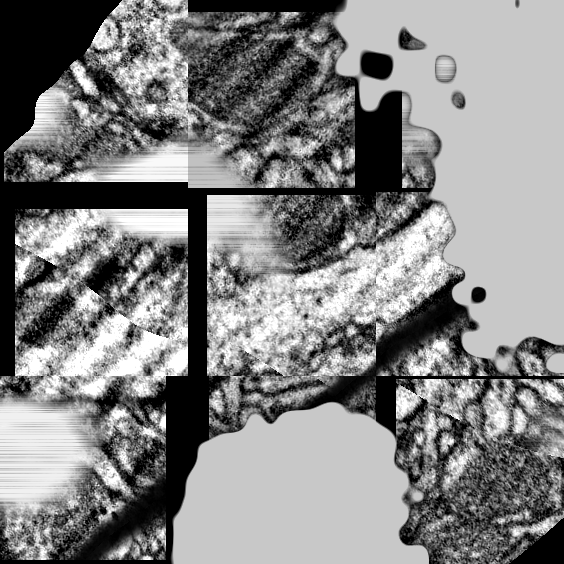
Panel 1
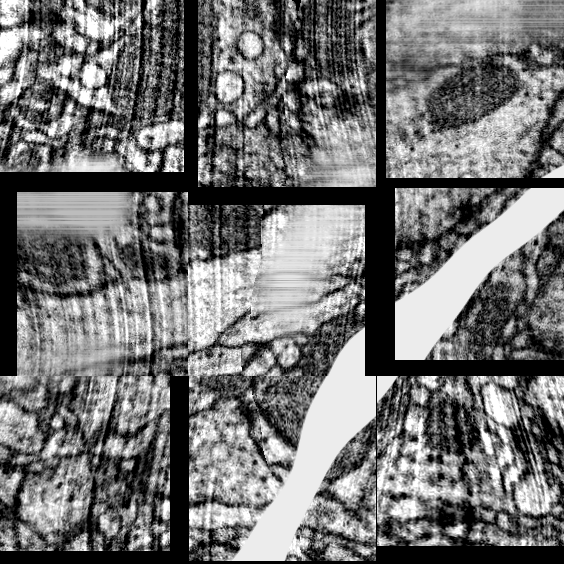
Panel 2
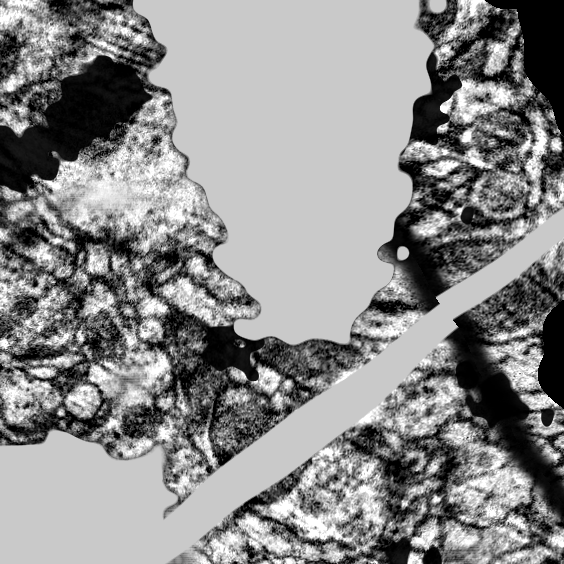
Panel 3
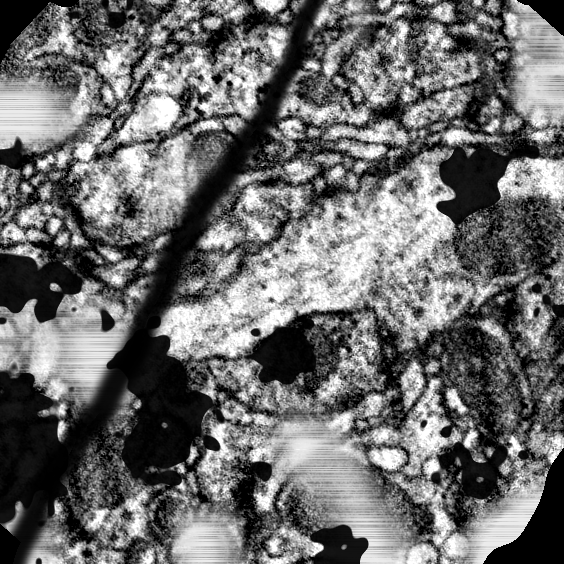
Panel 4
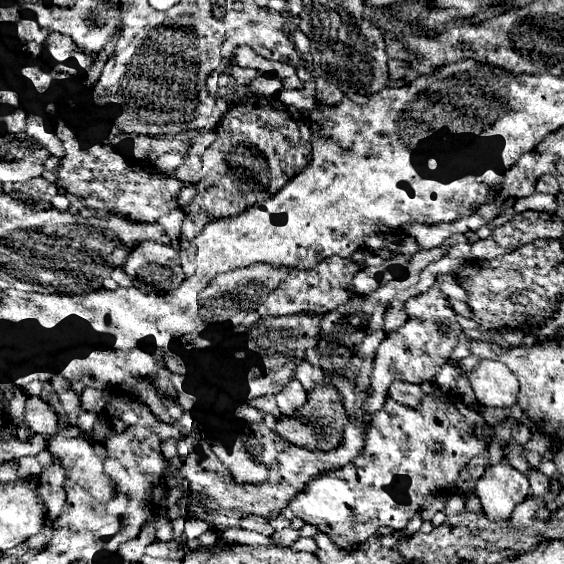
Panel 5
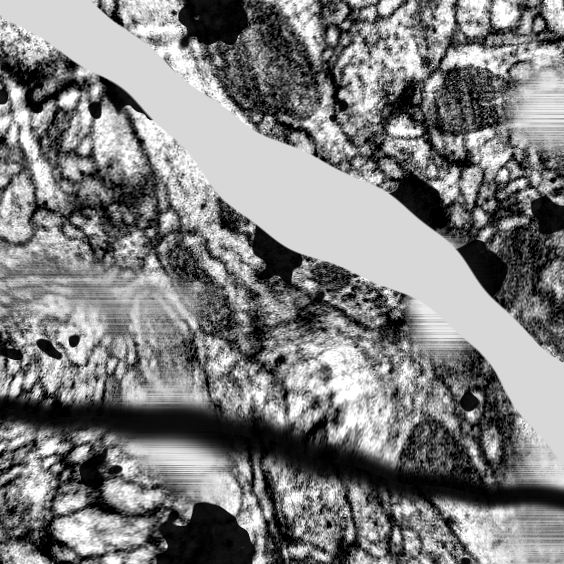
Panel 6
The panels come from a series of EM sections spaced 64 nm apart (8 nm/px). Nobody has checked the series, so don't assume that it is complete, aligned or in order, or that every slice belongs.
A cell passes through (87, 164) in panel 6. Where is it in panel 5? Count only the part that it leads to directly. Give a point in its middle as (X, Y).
(90, 399)

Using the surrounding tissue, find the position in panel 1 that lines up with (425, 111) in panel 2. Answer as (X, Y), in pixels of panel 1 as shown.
(88, 297)

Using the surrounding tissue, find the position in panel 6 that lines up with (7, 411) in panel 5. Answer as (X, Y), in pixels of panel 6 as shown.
(46, 74)

